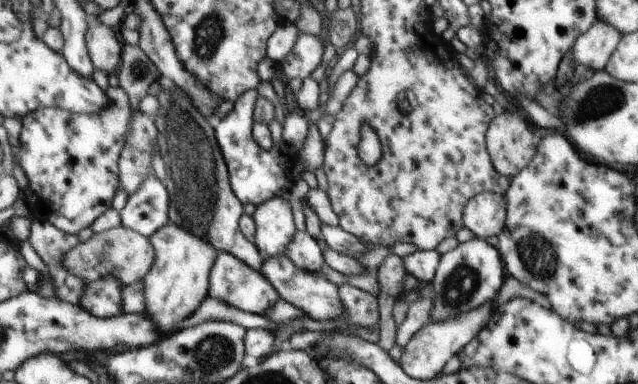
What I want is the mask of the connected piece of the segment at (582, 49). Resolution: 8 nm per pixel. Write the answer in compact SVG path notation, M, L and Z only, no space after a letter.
M596 19L582 36L575 39L572 46L574 63L578 62L594 71L602 70L621 37L615 27Z

